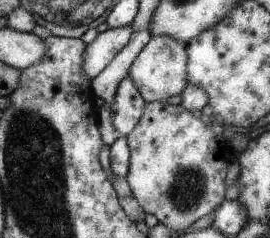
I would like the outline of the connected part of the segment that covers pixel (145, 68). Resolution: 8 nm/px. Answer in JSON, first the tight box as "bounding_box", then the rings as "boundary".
{"bounding_box":[128,35,189,103],"boundary":[[[159,35],[159,37],[151,37],[149,43],[143,47],[141,53],[133,61],[128,73],[146,103],[155,101],[165,103],[171,97],[184,92],[189,84],[188,65],[187,42],[171,39],[167,35]]]}

